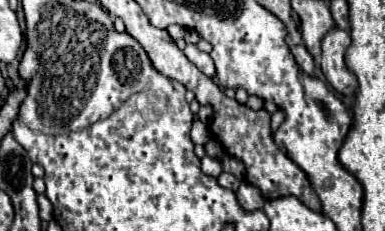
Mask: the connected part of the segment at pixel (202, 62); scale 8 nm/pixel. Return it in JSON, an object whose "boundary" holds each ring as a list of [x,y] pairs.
{"boundary":[[[187,44],[183,52],[185,52],[185,56],[187,56],[203,74],[207,74],[209,78],[215,76],[215,66],[213,66],[211,56],[205,54],[205,52],[201,52],[201,50],[197,48],[197,44]]]}

